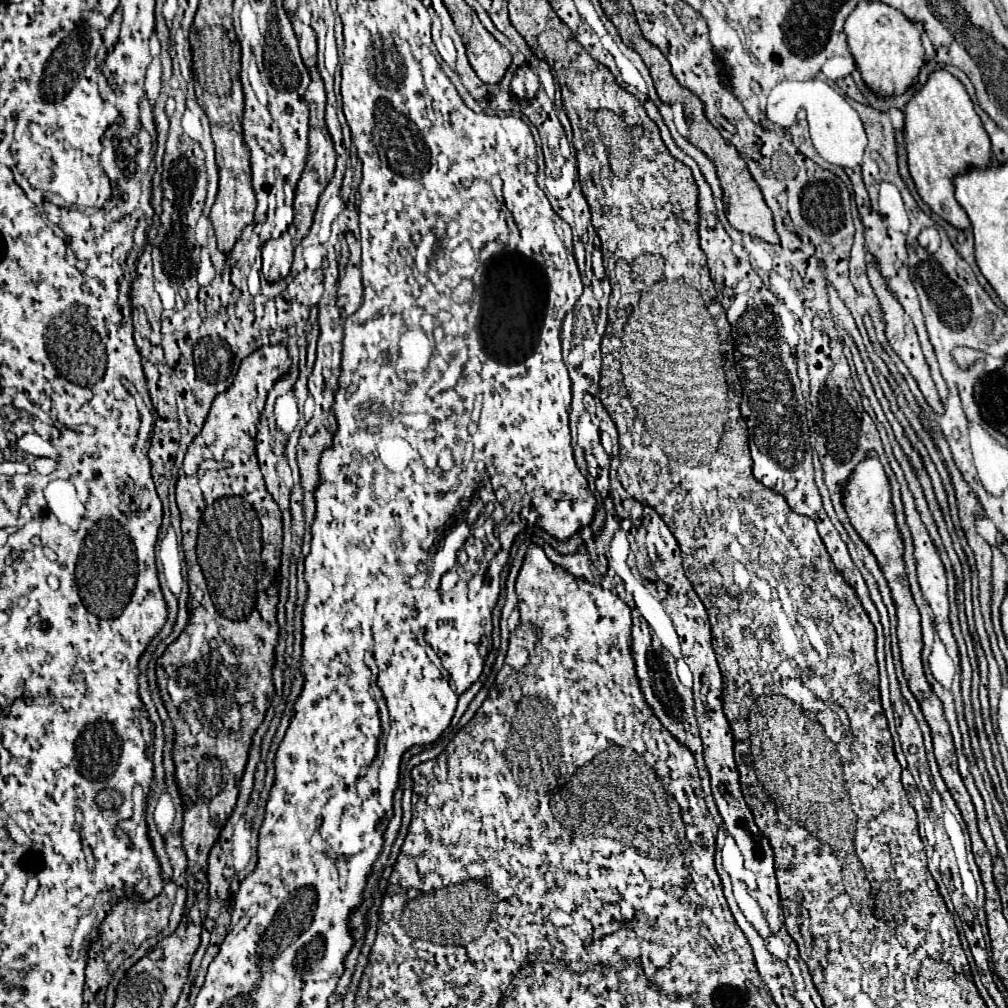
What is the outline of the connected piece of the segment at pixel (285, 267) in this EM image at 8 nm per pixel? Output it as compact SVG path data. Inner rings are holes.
M284 233L278 239L270 239L262 249L262 273L266 279L284 279L290 273L292 265L292 251L294 251L294 239Z

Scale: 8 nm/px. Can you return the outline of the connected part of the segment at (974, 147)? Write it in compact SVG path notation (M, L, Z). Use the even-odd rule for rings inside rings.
M936 69L928 81L912 95L904 109L904 137L908 147L908 167L924 203L958 229L968 229L970 219L954 197L952 179L970 167L990 165L992 149L972 99L964 85L946 69Z

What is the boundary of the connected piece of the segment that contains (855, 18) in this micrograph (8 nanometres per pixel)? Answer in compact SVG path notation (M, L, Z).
M860 1L856 9L848 15L844 31L862 79L880 97L900 95L916 83L918 71L924 65L926 57L916 23L910 21L902 11L880 1Z

